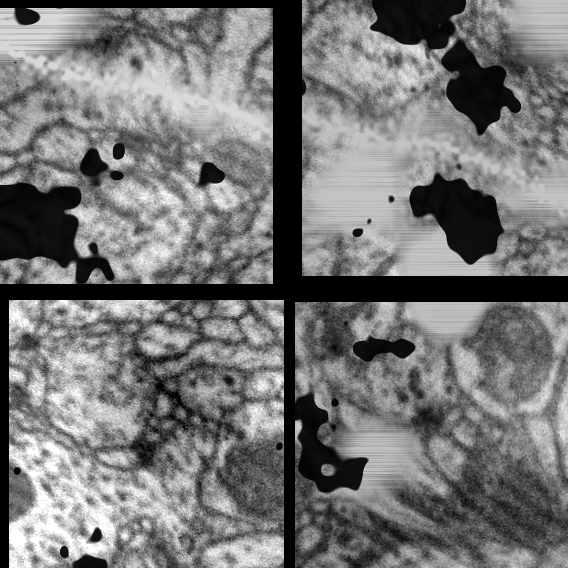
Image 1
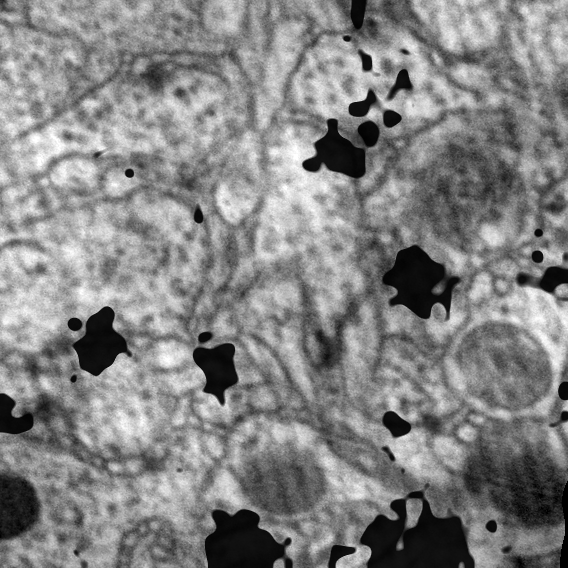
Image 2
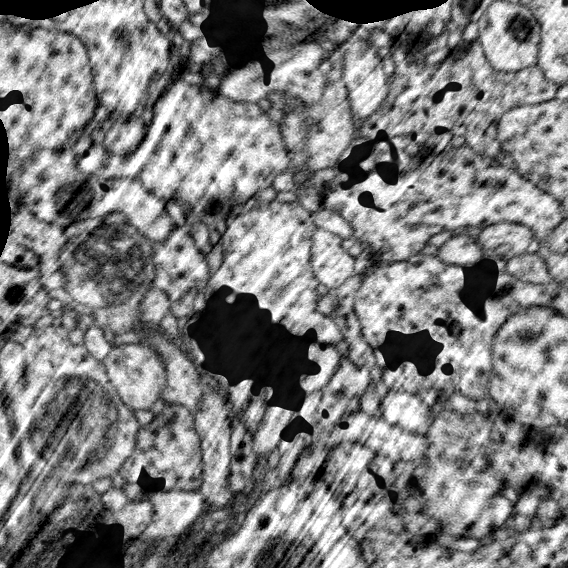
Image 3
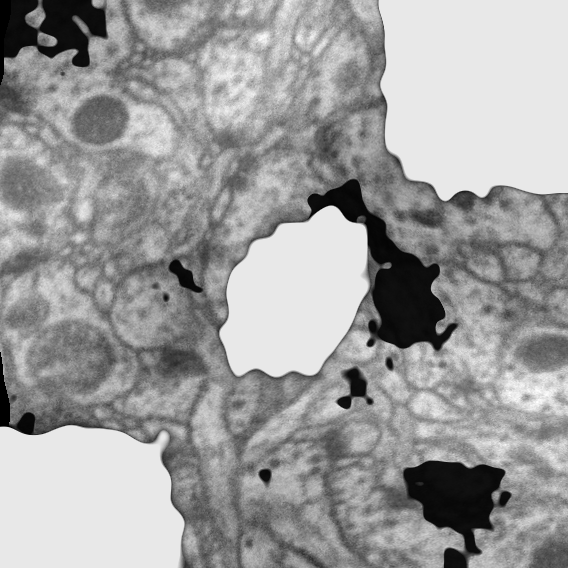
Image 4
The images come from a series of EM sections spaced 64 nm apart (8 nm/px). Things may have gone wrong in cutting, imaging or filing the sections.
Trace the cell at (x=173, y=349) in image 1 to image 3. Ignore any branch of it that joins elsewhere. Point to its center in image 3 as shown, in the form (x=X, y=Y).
(x=407, y=412)

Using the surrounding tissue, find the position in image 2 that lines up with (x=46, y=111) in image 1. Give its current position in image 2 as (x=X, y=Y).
(x=65, y=140)

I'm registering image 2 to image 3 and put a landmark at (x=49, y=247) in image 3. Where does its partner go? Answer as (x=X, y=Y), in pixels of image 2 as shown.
(x=529, y=182)

